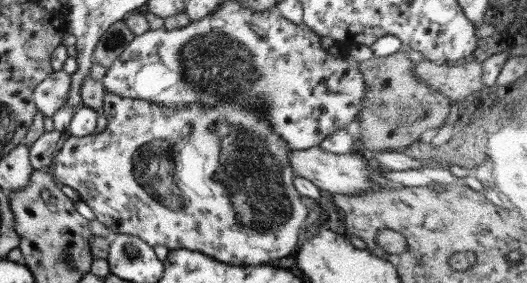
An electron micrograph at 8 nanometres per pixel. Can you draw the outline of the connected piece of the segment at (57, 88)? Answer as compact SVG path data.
M63 70L49 74L33 90L33 99L43 116L53 114L66 104L70 90L71 75Z

